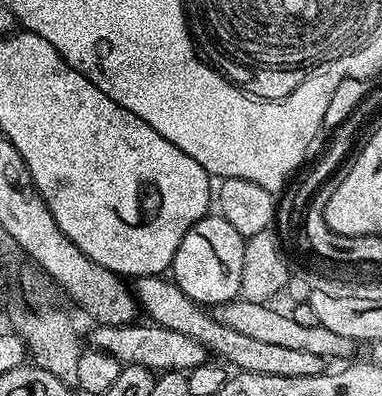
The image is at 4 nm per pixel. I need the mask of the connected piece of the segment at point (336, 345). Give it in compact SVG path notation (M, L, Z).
M237 298L225 304L215 305L211 309L210 315L219 324L228 326L230 330L236 330L238 334L246 334L250 338L267 344L286 346L293 350L307 350L310 354L318 354L325 358L333 356L334 359L340 360L358 348L355 340L342 338L342 334L334 334L334 330L326 330L320 324L318 326L301 326L300 323L294 322L294 318L287 311L279 312L278 309L272 307L276 306Z

